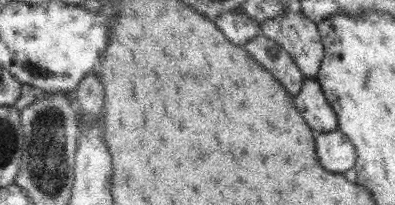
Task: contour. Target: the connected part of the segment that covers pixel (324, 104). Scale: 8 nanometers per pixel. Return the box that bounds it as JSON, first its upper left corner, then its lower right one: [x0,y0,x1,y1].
[295,77,341,134]

